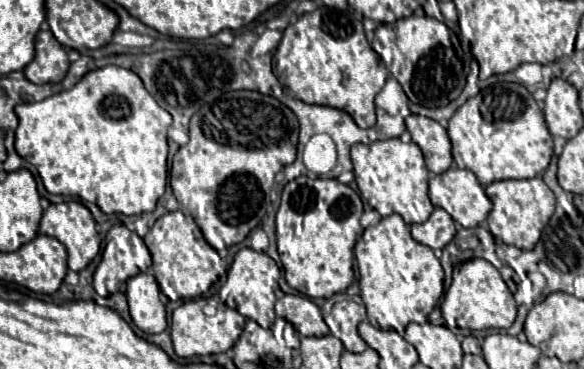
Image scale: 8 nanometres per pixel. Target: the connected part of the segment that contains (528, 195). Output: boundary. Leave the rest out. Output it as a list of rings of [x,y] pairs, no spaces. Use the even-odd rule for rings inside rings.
[[[533,177],[533,179],[521,179],[521,181],[517,179],[495,181],[485,187],[485,193],[493,203],[493,209],[487,217],[491,235],[503,241],[505,245],[515,245],[519,249],[533,249],[541,237],[541,231],[545,229],[545,225],[549,223],[555,211],[555,195],[543,183],[543,179]]]

